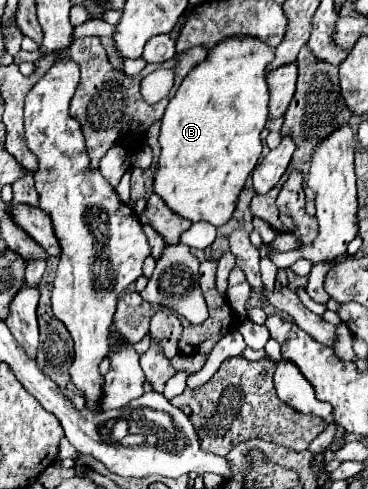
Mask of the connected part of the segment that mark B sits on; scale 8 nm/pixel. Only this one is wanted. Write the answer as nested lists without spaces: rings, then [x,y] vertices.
[[[231,36],[219,42],[209,56],[193,66],[183,78],[177,94],[169,100],[161,118],[161,158],[155,178],[155,192],[167,202],[173,212],[191,222],[209,222],[213,226],[225,224],[233,210],[247,176],[253,172],[261,156],[261,130],[269,120],[269,90],[265,80],[265,66],[273,60],[275,48],[255,36]]]

